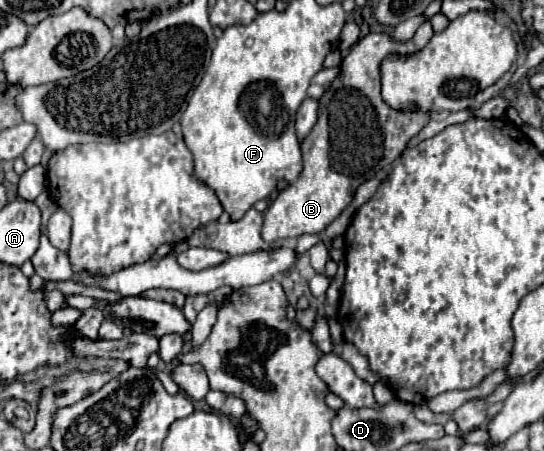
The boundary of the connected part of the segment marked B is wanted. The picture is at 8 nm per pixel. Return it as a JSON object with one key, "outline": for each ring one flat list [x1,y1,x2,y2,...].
{"outline":[[425,21,405,43,393,41,389,33,369,33,353,45,341,61,339,77,319,99,319,119,315,127,301,143,303,171,299,179,281,191,263,213,263,241,275,243,279,239,295,239,303,233,321,233,353,201,363,181,385,171,401,157,407,143,425,127,431,113,419,111,419,107,411,111,391,111,381,97,379,63,387,55,413,55,421,51,431,35,431,23]]}

